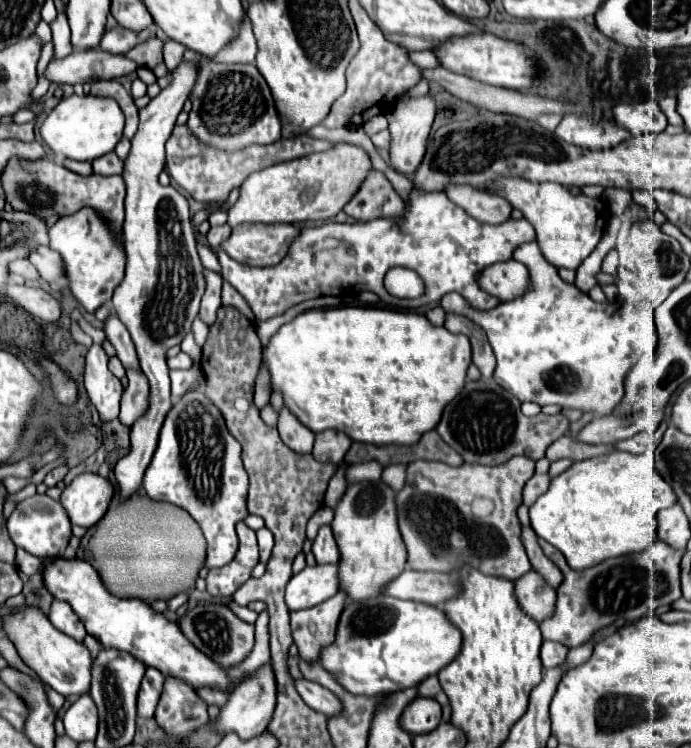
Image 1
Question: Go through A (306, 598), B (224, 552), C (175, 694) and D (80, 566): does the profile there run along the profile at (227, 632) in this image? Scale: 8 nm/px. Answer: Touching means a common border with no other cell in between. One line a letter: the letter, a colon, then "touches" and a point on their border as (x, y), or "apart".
A: apart
B: apart
C: apart
D: touches (199, 649)

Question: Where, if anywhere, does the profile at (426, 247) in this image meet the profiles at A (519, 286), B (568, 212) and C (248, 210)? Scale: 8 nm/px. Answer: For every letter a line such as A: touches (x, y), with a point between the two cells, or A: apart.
A: touches (478, 280)
B: touches (531, 225)
C: touches (325, 221)

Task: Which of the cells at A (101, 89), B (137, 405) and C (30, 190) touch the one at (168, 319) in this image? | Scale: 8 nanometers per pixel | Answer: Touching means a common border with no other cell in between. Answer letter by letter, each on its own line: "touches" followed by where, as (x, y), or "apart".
A: touches (137, 126)
B: touches (148, 398)
C: touches (123, 204)

